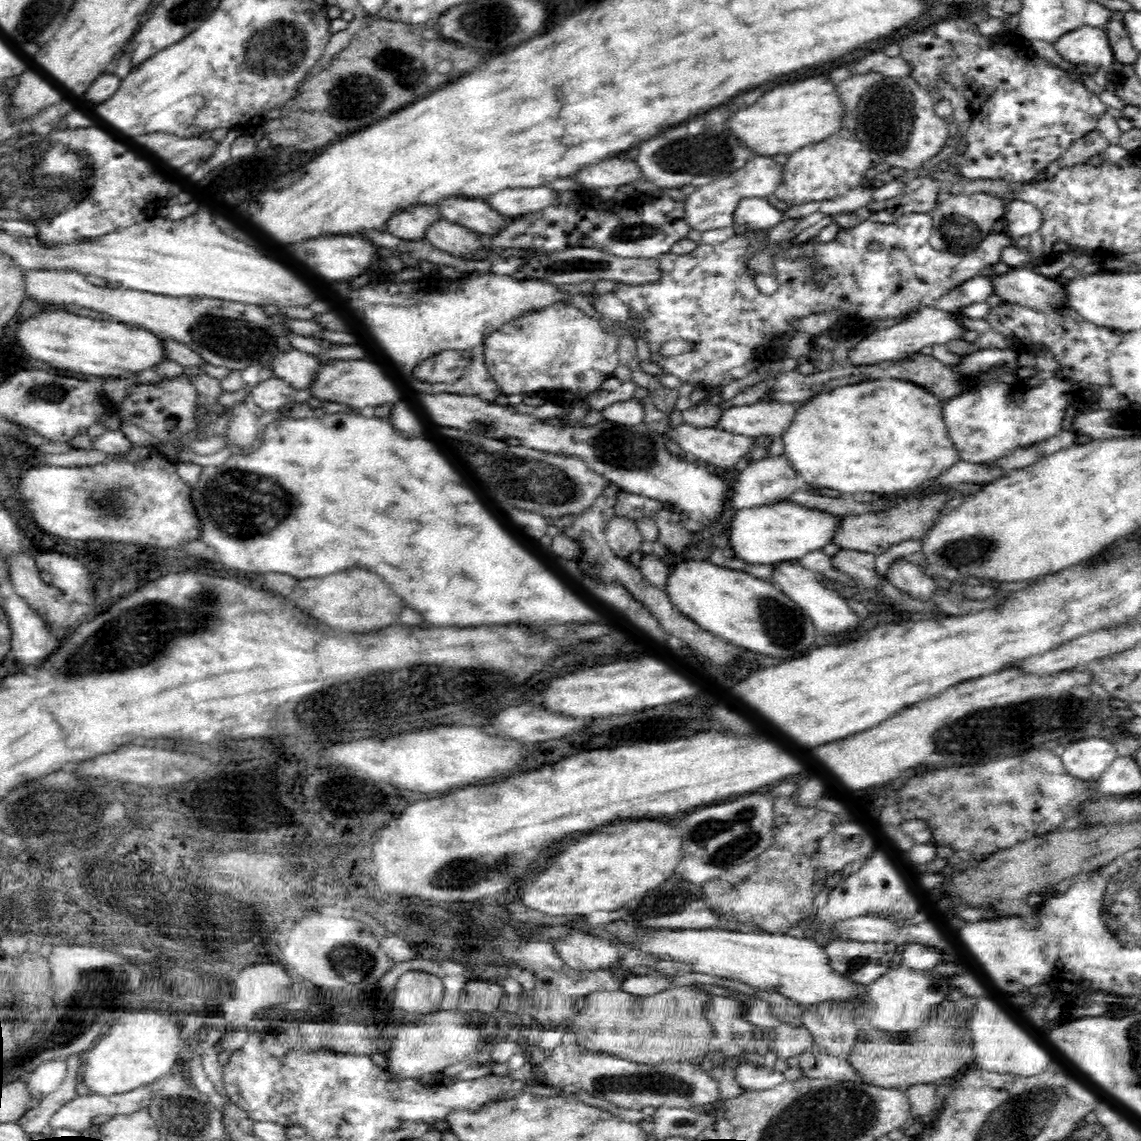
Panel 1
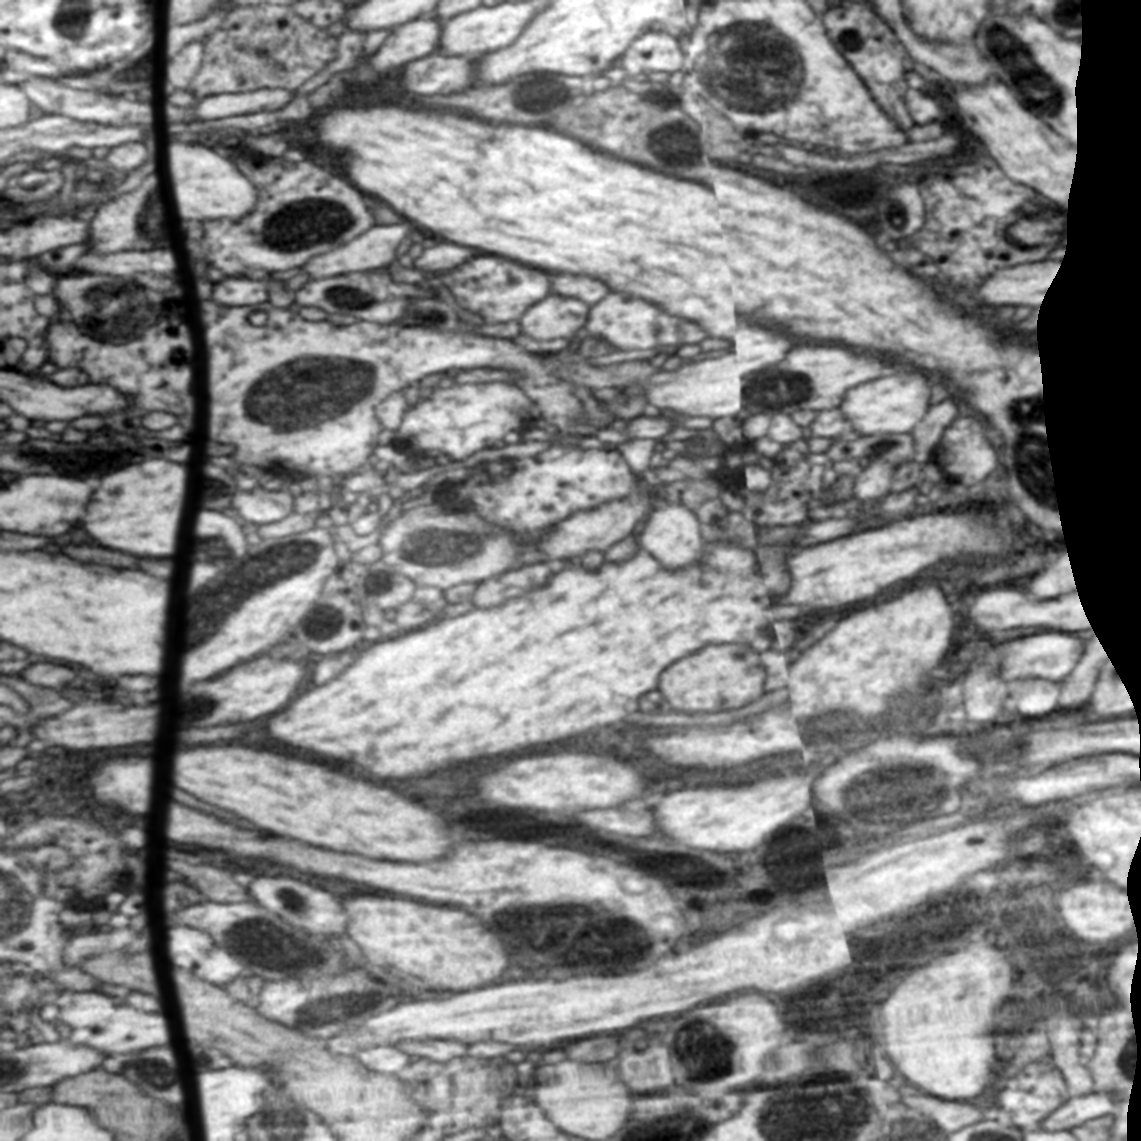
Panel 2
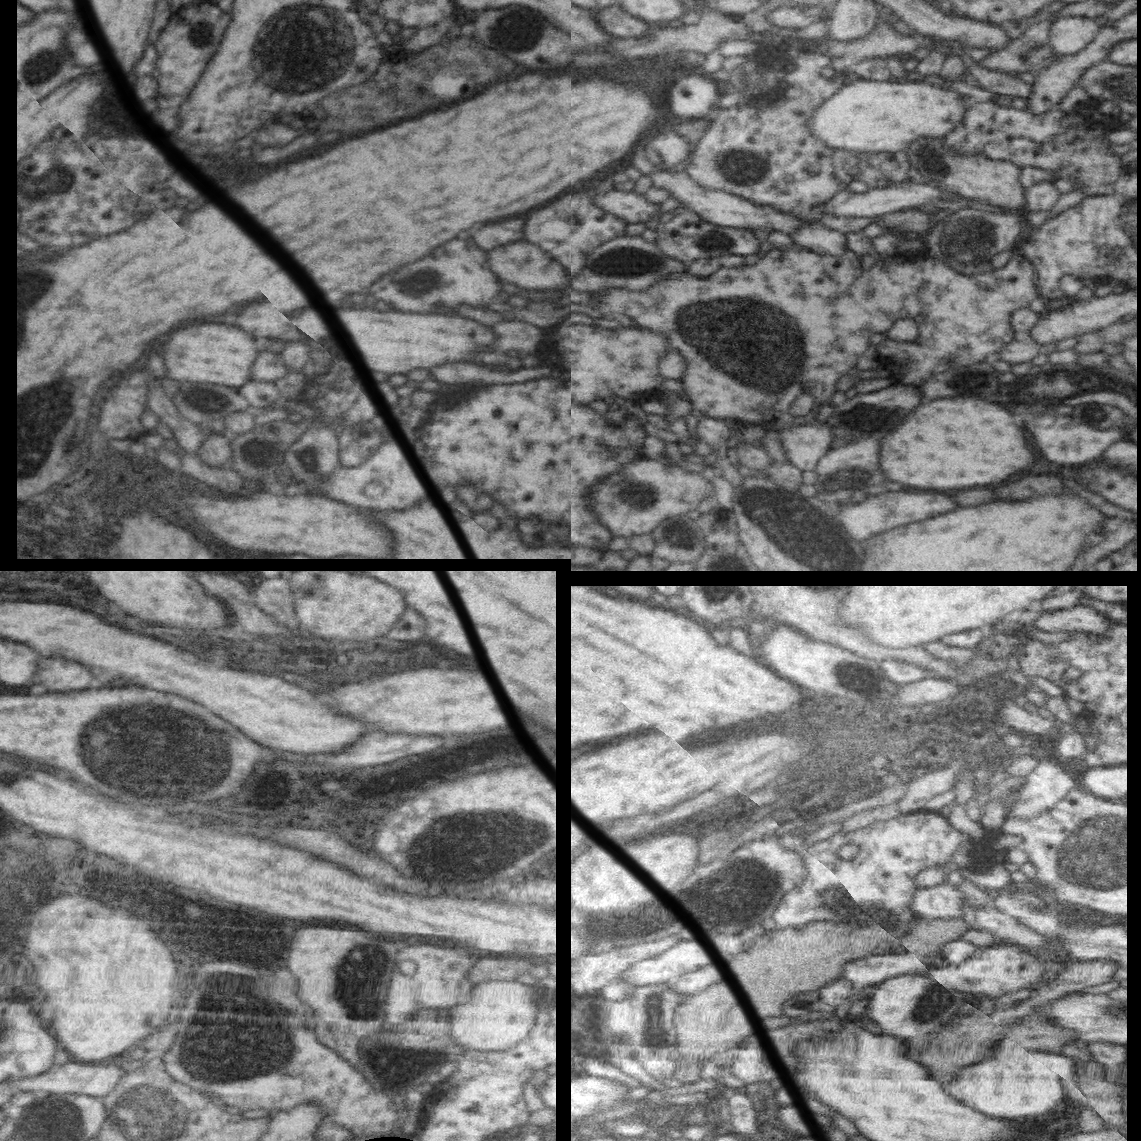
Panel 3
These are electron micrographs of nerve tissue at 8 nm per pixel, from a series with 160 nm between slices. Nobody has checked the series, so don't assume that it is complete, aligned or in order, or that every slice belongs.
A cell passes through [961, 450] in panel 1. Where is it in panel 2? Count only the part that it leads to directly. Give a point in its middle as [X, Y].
[36, 505]

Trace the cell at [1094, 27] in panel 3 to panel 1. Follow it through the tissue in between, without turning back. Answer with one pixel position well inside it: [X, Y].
[1052, 6]

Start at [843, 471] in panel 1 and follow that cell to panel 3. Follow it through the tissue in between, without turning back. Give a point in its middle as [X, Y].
[963, 444]

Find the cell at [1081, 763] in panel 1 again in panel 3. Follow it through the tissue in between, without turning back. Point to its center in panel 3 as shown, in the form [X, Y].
[1114, 783]

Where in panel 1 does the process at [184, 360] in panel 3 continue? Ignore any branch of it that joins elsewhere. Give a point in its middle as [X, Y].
[108, 349]

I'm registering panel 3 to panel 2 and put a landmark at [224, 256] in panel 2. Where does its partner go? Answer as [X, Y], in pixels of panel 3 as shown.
[813, 192]

